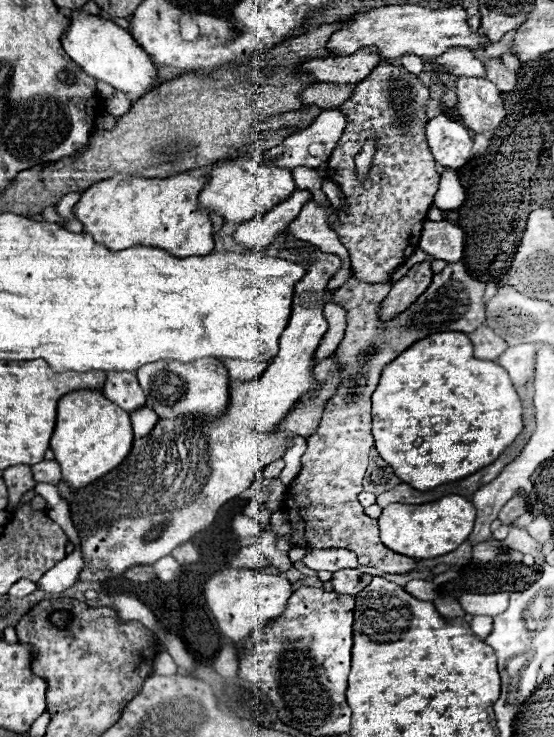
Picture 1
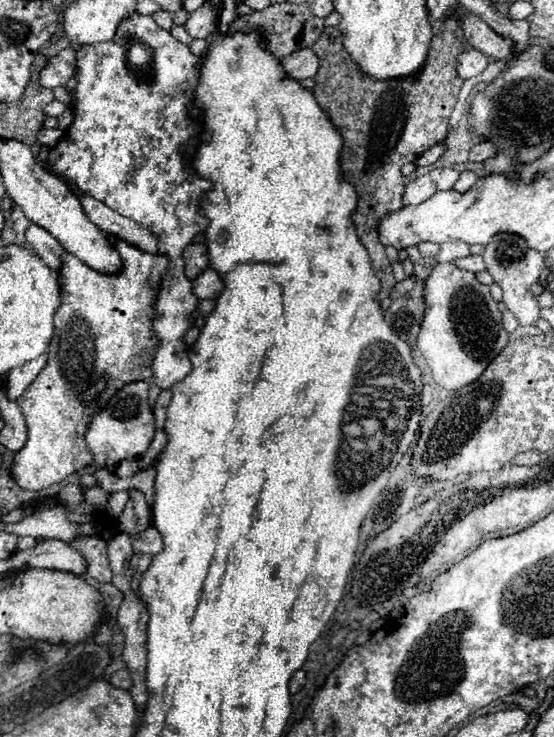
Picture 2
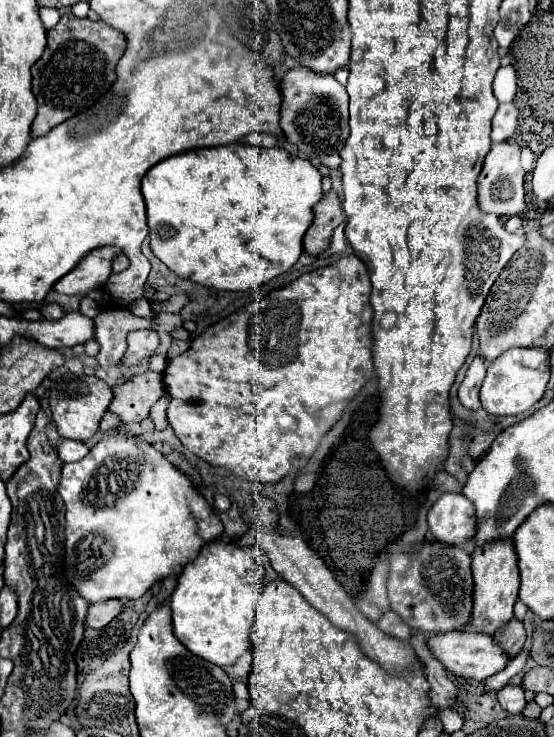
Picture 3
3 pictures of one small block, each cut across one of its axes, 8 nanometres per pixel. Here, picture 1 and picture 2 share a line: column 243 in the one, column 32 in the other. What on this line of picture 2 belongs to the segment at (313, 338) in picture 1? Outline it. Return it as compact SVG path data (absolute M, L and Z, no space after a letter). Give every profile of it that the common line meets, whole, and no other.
M112 236L110 242L116 246L124 260L122 272L114 276L100 276L98 272L82 264L78 258L72 258L70 254L66 254L64 258L58 276L58 282L62 286L62 304L54 316L54 338L50 342L48 362L42 374L38 374L38 378L26 388L22 398L16 400L22 408L28 426L28 440L24 448L14 454L10 476L22 490L28 492L46 490L52 484L66 480L66 476L72 476L82 468L90 466L94 462L94 456L90 454L84 440L88 424L94 420L98 412L104 410L106 402L116 394L118 388L152 378L152 362L158 350L158 336L154 334L152 328L154 312L148 311L152 310L151 303L155 298L152 286L166 274L168 258L160 254L152 256Z

